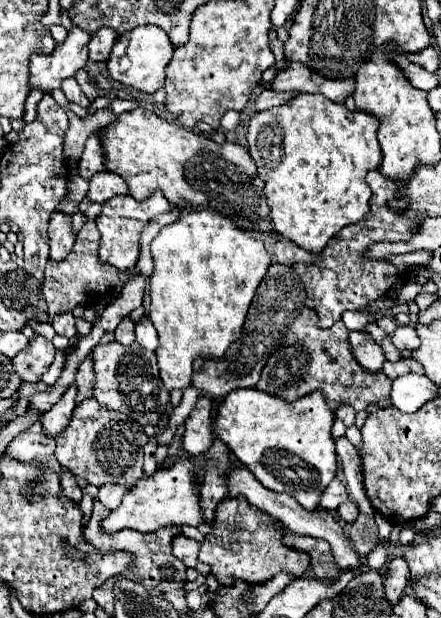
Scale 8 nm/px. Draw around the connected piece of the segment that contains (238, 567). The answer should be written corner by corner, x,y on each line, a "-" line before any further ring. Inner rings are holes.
243,495
225,497
217,505
211,533
201,543
199,559
211,565
211,573
215,573
223,585
231,585
233,579
243,579
247,583
263,583
281,571
301,577
309,569
307,553
299,553
283,545
283,525
275,517
249,505

